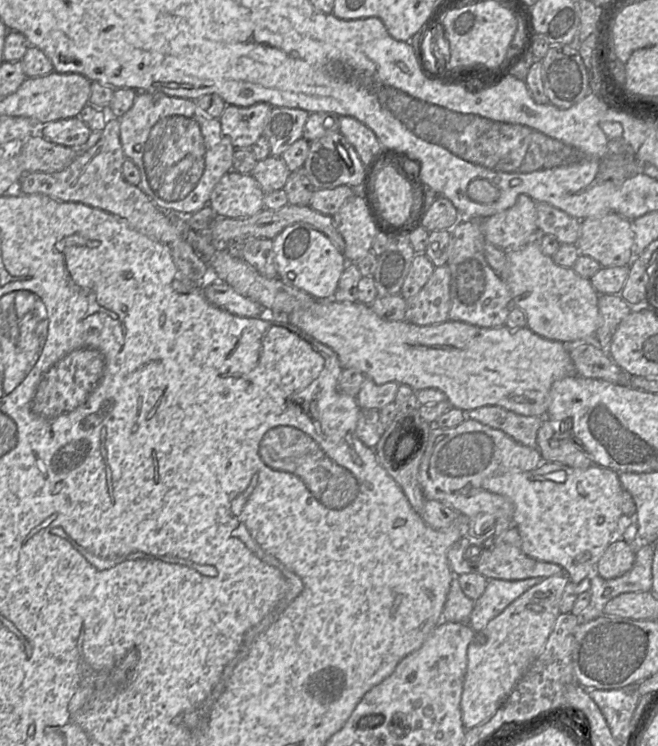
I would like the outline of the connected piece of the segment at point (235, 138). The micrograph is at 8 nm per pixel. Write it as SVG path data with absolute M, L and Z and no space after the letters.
M257 103L250 107L226 105L219 117L224 135L235 148L251 148L262 136L271 108L267 103Z

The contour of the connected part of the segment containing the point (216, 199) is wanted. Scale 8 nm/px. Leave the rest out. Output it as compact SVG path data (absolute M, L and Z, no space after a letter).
M231 170L212 190L208 205L217 217L248 218L265 208L264 196L265 192L250 173Z

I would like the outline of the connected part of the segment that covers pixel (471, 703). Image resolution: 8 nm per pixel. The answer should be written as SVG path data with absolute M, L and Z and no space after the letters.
M566 574L544 578L513 601L483 630L475 633L468 647L467 670L460 702L466 730L491 719L542 654L560 614L560 602L568 584Z

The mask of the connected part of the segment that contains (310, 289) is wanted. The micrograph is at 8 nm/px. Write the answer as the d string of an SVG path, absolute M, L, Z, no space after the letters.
M294 223L273 239L273 251L277 277L282 282L306 292L317 300L333 299L348 261L324 233L307 223Z

